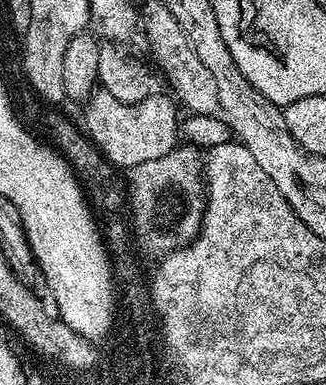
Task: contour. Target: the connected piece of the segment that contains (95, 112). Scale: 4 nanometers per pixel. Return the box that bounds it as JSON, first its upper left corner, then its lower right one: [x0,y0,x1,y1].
[83,88,178,171]

